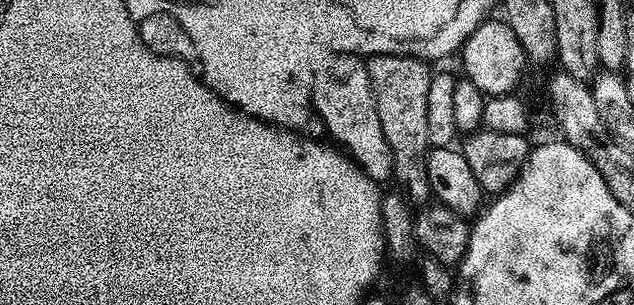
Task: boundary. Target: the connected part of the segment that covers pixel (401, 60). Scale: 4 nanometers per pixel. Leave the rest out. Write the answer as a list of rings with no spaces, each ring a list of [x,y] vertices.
[[[372,55],[366,60],[371,88],[375,94],[377,117],[381,117],[381,133],[389,141],[393,153],[393,179],[399,182],[398,190],[412,204],[423,205],[432,198],[429,177],[426,176],[429,141],[428,110],[429,81],[433,71],[421,59],[412,55]]]

